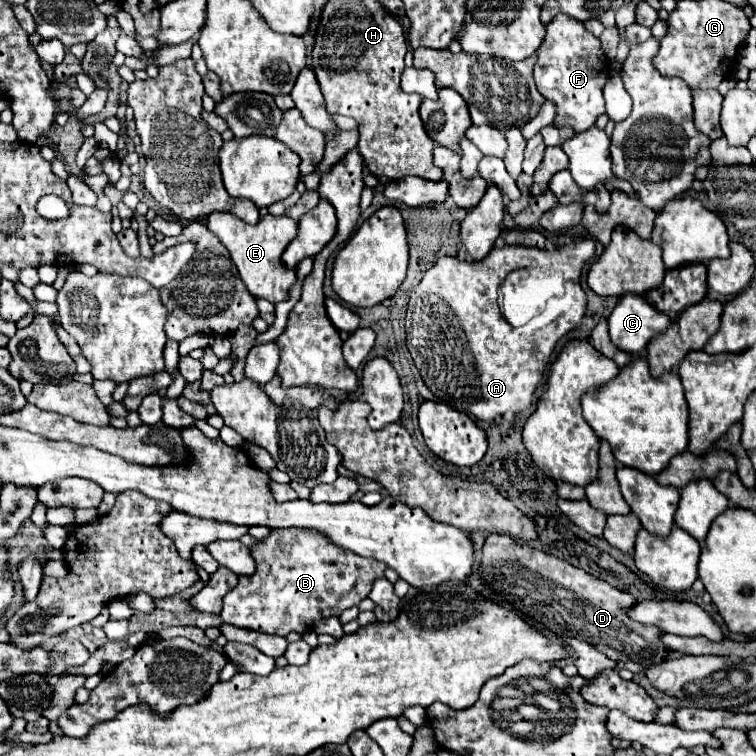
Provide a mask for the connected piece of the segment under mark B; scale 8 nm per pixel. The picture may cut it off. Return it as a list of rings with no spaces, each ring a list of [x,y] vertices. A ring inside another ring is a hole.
[[[271,531],[265,539],[251,547],[251,555],[257,563],[253,575],[241,575],[239,583],[225,595],[221,619],[235,627],[253,629],[269,635],[285,637],[291,631],[305,633],[313,629],[313,623],[323,617],[339,617],[345,609],[359,605],[371,591],[371,583],[385,575],[387,565],[375,559],[363,559],[349,550],[331,547],[327,539],[311,535],[311,531]]]

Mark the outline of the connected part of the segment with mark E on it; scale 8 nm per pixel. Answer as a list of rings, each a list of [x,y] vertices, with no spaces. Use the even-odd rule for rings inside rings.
[[[215,211],[213,215],[207,217],[207,227],[219,237],[219,241],[231,253],[231,259],[237,265],[237,271],[253,297],[263,297],[271,303],[279,303],[287,299],[289,287],[295,283],[295,271],[285,269],[281,265],[281,253],[297,237],[299,231],[297,221],[293,221],[287,215],[279,215],[279,217],[265,215],[259,219],[259,223],[249,225],[231,213]]]

